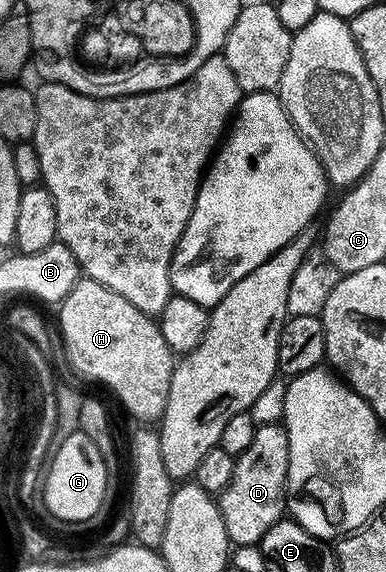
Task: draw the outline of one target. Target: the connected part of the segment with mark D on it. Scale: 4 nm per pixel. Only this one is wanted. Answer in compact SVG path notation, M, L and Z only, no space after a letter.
M284 423L258 424L255 430L255 439L243 454L237 457L235 474L219 497L223 526L227 526L230 545L260 545L263 534L271 530L286 515L287 512L287 485L289 483L289 439Z

